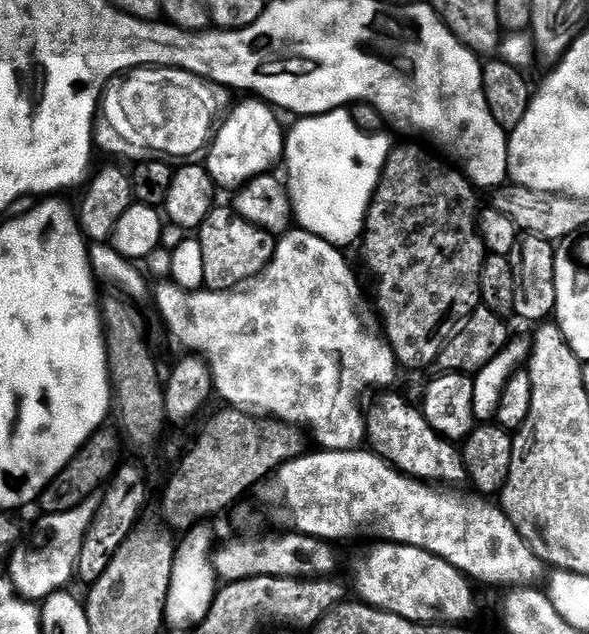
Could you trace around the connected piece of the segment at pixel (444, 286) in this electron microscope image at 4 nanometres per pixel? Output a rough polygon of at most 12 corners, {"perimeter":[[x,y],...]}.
{"perimeter":[[391,148],[361,248],[400,368],[481,306],[480,192]]}

